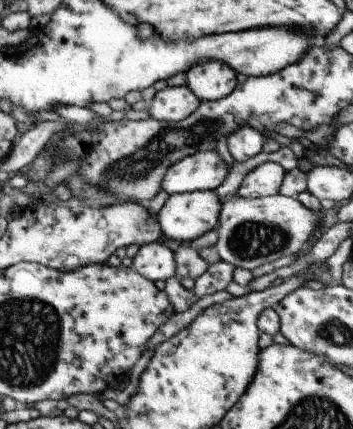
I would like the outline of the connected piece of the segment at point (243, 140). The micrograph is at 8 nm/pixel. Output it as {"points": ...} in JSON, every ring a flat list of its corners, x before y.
{"points":[[244,124,226,136,227,150,236,162,246,162,261,151,267,139,258,130]]}

